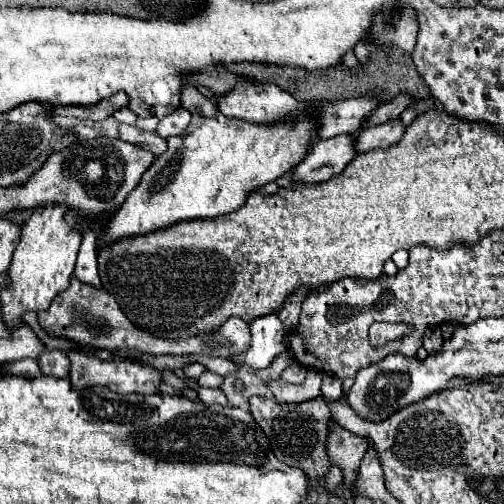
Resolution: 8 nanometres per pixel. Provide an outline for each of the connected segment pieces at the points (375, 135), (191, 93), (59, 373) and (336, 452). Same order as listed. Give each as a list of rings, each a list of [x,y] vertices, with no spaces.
[[[397,118],[393,122],[385,122],[383,126],[367,128],[357,136],[359,138],[357,152],[363,154],[363,152],[375,150],[375,148],[391,148],[401,140],[403,132],[405,132],[405,124],[401,122],[401,118]]]
[[[183,86],[181,94],[181,106],[185,106],[191,114],[203,114],[203,116],[215,116],[215,100],[205,98],[195,86]]]
[[[43,350],[37,364],[45,376],[67,378],[69,374],[69,360],[61,350]]]
[[[331,428],[333,434],[329,436],[329,454],[333,462],[339,462],[345,474],[345,482],[355,484],[357,480],[357,470],[361,464],[361,458],[367,452],[367,442],[355,434],[351,434],[345,428]]]

